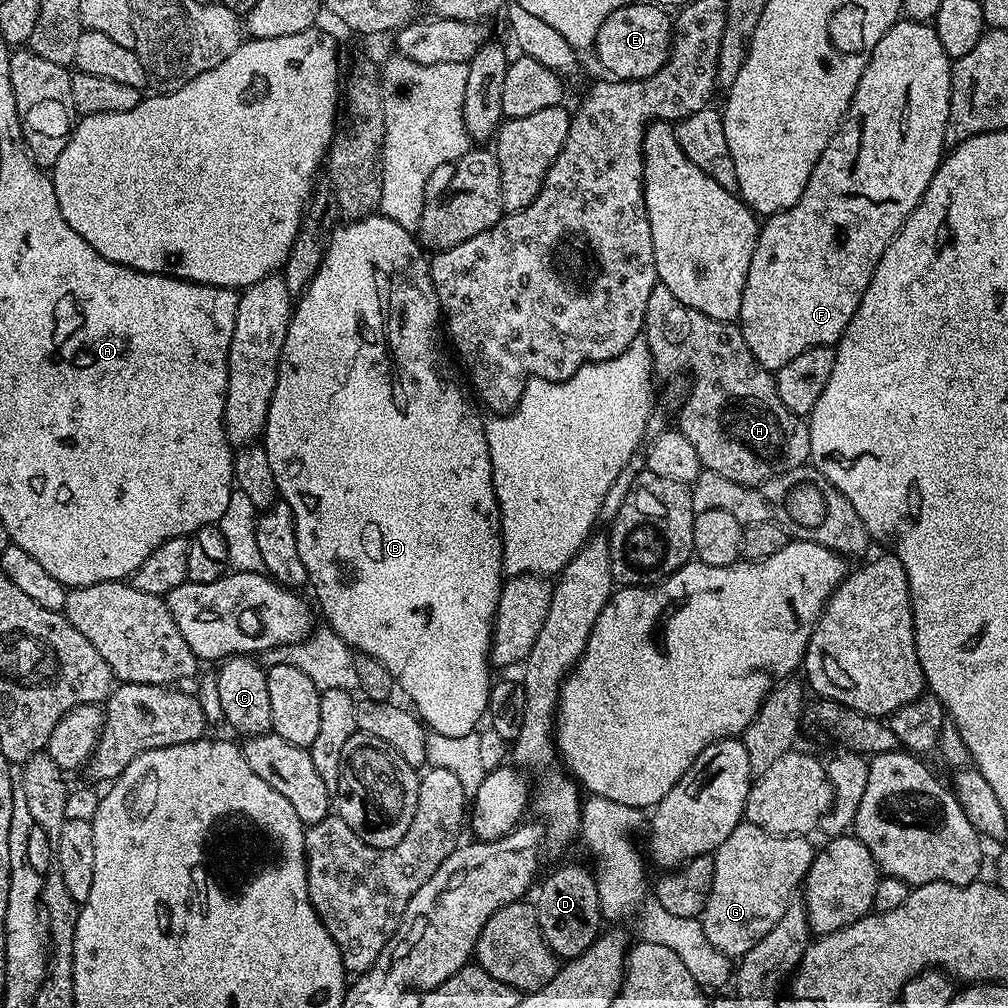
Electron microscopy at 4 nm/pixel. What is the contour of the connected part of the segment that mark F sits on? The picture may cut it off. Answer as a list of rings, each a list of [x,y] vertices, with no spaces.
[[[901,18],[892,24],[890,30],[886,30],[886,34],[882,34],[878,46],[874,46],[866,70],[854,90],[854,98],[834,134],[834,138],[830,138],[826,150],[822,150],[822,158],[818,158],[818,162],[810,174],[810,182],[806,182],[806,190],[802,190],[802,198],[798,198],[798,202],[794,202],[794,206],[767,217],[759,225],[754,254],[750,258],[750,270],[746,274],[746,286],[742,290],[742,306],[738,323],[742,338],[746,338],[746,346],[750,346],[750,354],[754,354],[754,358],[763,368],[775,370],[786,366],[786,362],[790,362],[790,358],[798,358],[798,354],[802,354],[802,350],[835,345],[844,335],[850,318],[856,316],[858,302],[862,298],[866,286],[870,286],[870,278],[874,278],[874,270],[878,266],[886,246],[890,246],[890,242],[896,237],[898,230],[914,210],[914,206],[920,204],[922,194],[926,194],[926,186],[930,186],[940,161],[945,155],[944,135],[950,110],[952,66],[953,61],[946,54],[946,50],[942,50],[942,42],[938,42],[938,34],[931,23]]]

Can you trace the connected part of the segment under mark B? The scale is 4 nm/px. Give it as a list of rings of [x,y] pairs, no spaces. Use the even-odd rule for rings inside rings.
[[[381,214],[344,222],[335,229],[328,239],[324,261],[292,309],[292,321],[286,330],[286,342],[280,355],[278,378],[270,398],[262,447],[266,450],[266,458],[270,458],[270,468],[274,470],[279,499],[286,500],[292,511],[298,554],[306,565],[308,584],[316,591],[316,600],[328,619],[325,620],[327,627],[335,630],[338,638],[345,640],[349,648],[364,652],[370,658],[378,658],[378,662],[390,670],[395,687],[408,695],[407,703],[432,732],[439,732],[446,738],[462,738],[473,735],[477,731],[476,723],[485,719],[488,694],[494,683],[494,676],[488,673],[488,668],[492,619],[496,616],[504,576],[500,507],[496,501],[496,488],[492,485],[485,417],[480,417],[481,409],[474,403],[473,397],[464,393],[436,337],[436,323],[441,323],[442,313],[432,285],[430,260],[424,255],[425,249],[411,231]]]

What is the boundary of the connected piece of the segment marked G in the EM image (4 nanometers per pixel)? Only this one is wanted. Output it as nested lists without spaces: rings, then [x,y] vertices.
[[[741,822],[718,846],[714,862],[714,882],[712,892],[702,913],[702,923],[706,938],[722,954],[739,958],[750,950],[770,930],[774,922],[786,914],[786,906],[793,903],[795,894],[804,883],[812,865],[814,847],[807,835],[775,836],[758,826]]]

